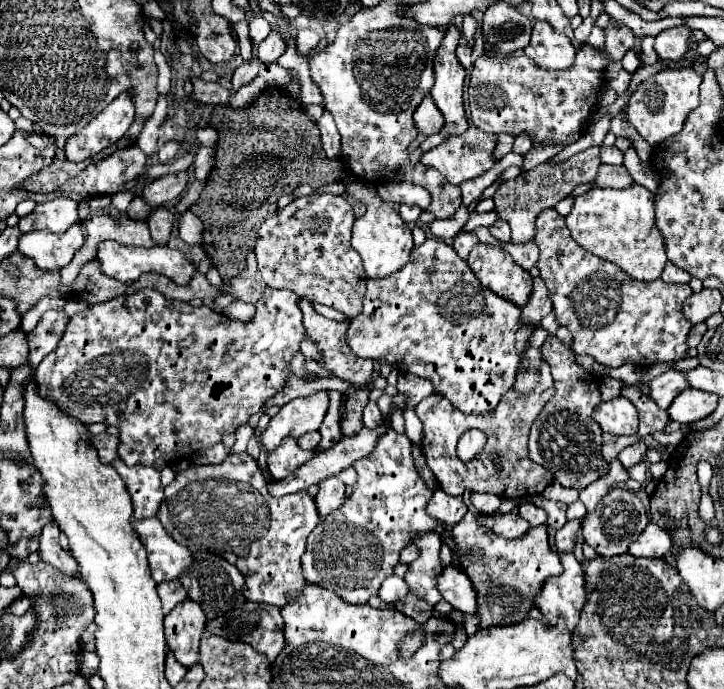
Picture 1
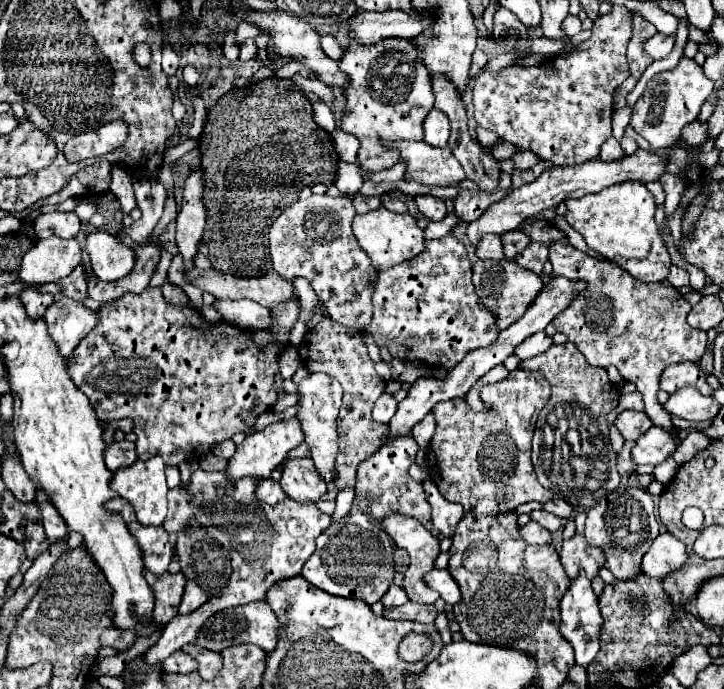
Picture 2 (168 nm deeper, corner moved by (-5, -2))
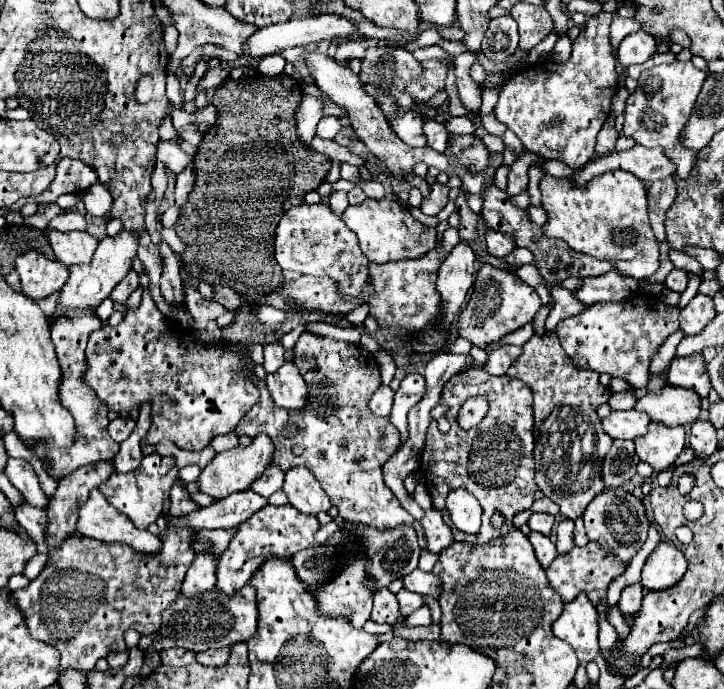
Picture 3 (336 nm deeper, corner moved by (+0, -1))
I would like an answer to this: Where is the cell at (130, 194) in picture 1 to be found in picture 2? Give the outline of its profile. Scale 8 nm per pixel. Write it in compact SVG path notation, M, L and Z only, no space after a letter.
M81 200L74 209L74 212L78 215L82 223L88 223L94 213L97 212L97 207L92 202L86 203L85 200Z

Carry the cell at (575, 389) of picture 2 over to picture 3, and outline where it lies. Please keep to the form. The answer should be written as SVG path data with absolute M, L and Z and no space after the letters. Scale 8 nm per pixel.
M555 334L531 336L523 354L511 364L507 376L529 382L535 396L535 482L541 492L559 504L565 518L581 518L587 504L605 490L601 476L603 458L613 438L603 430L597 408L605 404L611 390L599 382L599 372L577 368Z

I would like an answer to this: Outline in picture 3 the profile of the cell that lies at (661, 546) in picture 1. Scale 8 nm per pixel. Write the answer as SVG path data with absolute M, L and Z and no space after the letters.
M661 540L645 560L641 584L647 590L665 590L675 586L687 570L685 554L671 542Z

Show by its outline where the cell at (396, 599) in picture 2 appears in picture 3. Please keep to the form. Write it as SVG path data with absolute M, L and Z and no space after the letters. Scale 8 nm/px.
M379 588L375 592L375 606L371 612L371 620L393 624L397 616L399 616L399 608L397 608L395 594L389 592L389 588Z

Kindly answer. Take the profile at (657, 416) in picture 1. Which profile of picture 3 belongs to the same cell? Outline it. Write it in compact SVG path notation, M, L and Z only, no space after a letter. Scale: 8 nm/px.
M613 440L613 446L603 462L603 480L607 488L619 488L635 476L635 448L631 440Z

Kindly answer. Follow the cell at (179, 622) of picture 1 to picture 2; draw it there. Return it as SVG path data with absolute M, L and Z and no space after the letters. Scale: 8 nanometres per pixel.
M186 583L182 603L180 603L180 613L190 613L198 609L204 601L208 601L208 593L198 583Z

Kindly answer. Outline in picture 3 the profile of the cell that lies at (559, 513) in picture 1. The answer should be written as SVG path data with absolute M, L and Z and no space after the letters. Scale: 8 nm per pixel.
M561 520L557 526L557 552L565 554L573 548L573 520Z

